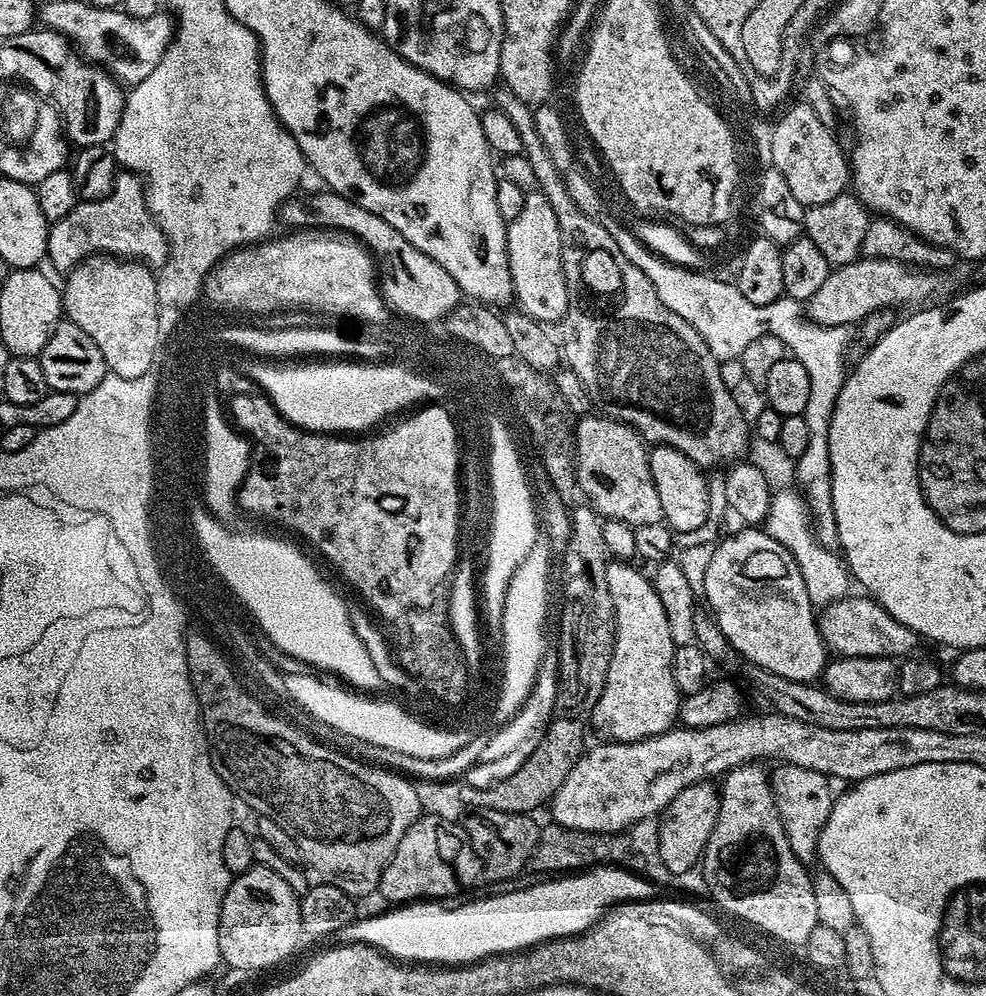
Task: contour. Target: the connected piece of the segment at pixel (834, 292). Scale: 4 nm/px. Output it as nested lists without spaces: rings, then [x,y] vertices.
[[[861,258],[829,271],[826,282],[822,282],[822,290],[806,301],[806,315],[822,326],[856,326],[883,308],[895,309],[896,304],[920,306],[931,301],[928,300],[931,296],[947,297],[961,287],[963,280],[960,270],[933,270],[882,258]]]

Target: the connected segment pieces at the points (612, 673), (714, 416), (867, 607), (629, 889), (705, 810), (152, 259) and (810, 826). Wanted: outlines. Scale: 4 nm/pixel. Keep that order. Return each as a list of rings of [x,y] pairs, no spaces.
[[[612,562],[606,570],[606,586],[610,586],[610,598],[614,598],[616,611],[616,641],[610,658],[610,670],[606,674],[606,686],[592,708],[590,719],[608,742],[629,744],[635,740],[648,740],[669,731],[677,723],[680,714],[681,694],[674,682],[672,659],[676,645],[670,638],[670,626],[666,626],[666,610],[658,602],[651,579],[643,576],[632,562]]]
[[[500,90],[496,100],[494,100],[494,104],[495,107],[502,110],[502,114],[506,114],[506,118],[510,118],[510,122],[514,122],[515,128],[518,129],[518,134],[522,138],[522,146],[524,147],[522,154],[526,158],[526,162],[530,162],[530,166],[534,169],[536,187],[546,198],[546,202],[550,202],[550,207],[554,209],[554,214],[558,218],[558,242],[562,242],[562,270],[564,271],[566,286],[568,287],[568,309],[562,321],[562,327],[564,327],[562,356],[566,361],[567,367],[572,368],[574,374],[578,374],[578,378],[582,378],[582,386],[586,386],[589,401],[595,407],[597,404],[600,407],[597,409],[603,415],[609,416],[612,420],[621,420],[623,424],[629,424],[649,445],[659,446],[665,444],[674,450],[682,450],[682,454],[686,454],[686,458],[690,458],[690,462],[694,462],[702,470],[716,468],[719,464],[731,466],[737,463],[743,457],[740,455],[748,448],[750,420],[749,417],[748,420],[744,417],[744,412],[740,409],[739,402],[734,398],[736,397],[734,392],[727,388],[726,383],[722,382],[722,374],[720,373],[721,361],[710,350],[710,346],[706,346],[702,334],[698,334],[698,330],[694,330],[694,326],[690,326],[690,322],[686,322],[686,318],[678,318],[678,314],[674,314],[674,310],[670,310],[670,306],[666,306],[666,302],[662,302],[662,298],[658,298],[658,290],[654,290],[654,282],[650,282],[650,278],[646,278],[646,274],[642,274],[642,270],[638,270],[638,266],[634,266],[634,262],[630,262],[630,258],[626,258],[626,254],[622,254],[622,249],[618,247],[618,242],[614,242],[614,238],[610,238],[604,223],[595,216],[582,214],[582,210],[578,210],[578,206],[574,206],[574,198],[570,198],[570,194],[566,190],[564,173],[558,170],[558,166],[554,166],[554,162],[550,159],[550,154],[546,151],[546,146],[542,146],[542,138],[538,138],[538,128],[534,126],[533,105],[522,102],[522,98],[518,98],[513,92],[507,90]]]
[[[867,594],[859,595],[846,595],[819,609],[818,625],[827,651],[837,657],[873,656],[890,661],[895,661],[896,656],[911,657],[917,651],[915,648],[922,644],[921,637],[902,622],[898,622],[898,618],[891,616],[877,600]]]
[[[600,866],[595,870],[584,870],[579,874],[568,874],[563,878],[552,878],[549,884],[532,884],[517,892],[504,892],[501,896],[488,896],[485,900],[472,900],[461,908],[443,908],[440,902],[412,902],[397,907],[396,912],[385,916],[372,916],[369,920],[357,919],[342,926],[334,940],[337,945],[347,946],[353,942],[367,944],[383,950],[389,957],[400,962],[427,962],[432,966],[463,966],[486,956],[498,956],[502,952],[518,952],[533,944],[543,944],[561,936],[574,936],[588,931],[603,917],[606,909],[623,901],[651,900],[657,895],[656,888],[644,878],[631,871],[615,866]]]
[[[712,782],[692,784],[668,803],[659,817],[660,833],[656,836],[656,848],[660,851],[660,860],[666,871],[680,876],[701,863],[710,834],[718,822],[719,809],[720,794],[717,785]]]
[[[117,171],[114,186],[110,194],[106,194],[106,198],[77,203],[76,208],[70,210],[70,214],[66,214],[66,218],[55,221],[48,229],[46,260],[47,263],[52,263],[61,274],[71,272],[77,264],[97,254],[135,260],[149,266],[159,266],[168,260],[168,240],[149,214],[148,203],[144,197],[144,182],[134,172]]]
[[[787,762],[773,767],[770,772],[772,794],[776,798],[776,809],[780,815],[780,821],[784,824],[786,838],[790,842],[790,850],[806,866],[811,865],[818,856],[818,842],[826,822],[830,818],[834,791],[830,785],[829,777],[820,772],[806,770],[802,766],[794,766]]]

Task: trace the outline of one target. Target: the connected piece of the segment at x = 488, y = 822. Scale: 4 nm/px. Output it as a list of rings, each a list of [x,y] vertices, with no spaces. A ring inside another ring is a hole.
[[[477,808],[467,813],[469,816],[462,820],[462,827],[474,854],[478,854],[483,879],[488,880],[512,880],[521,871],[527,869],[528,860],[534,854],[534,846],[538,846],[541,825],[532,821],[531,815],[523,812],[503,812],[502,810],[486,810]]]

